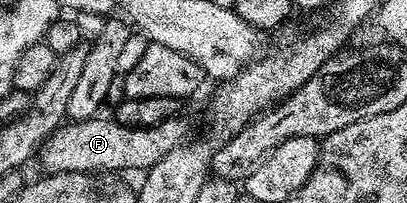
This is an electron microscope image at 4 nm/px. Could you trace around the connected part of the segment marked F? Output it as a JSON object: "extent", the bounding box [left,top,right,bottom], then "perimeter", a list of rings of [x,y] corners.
{"extent":[36,116,191,174],"perimeter":[[[182,116],[169,118],[152,128],[128,128],[124,124],[114,121],[113,117],[102,117],[86,118],[83,122],[70,120],[59,126],[36,154],[37,161],[42,161],[43,171],[46,174],[59,174],[60,172],[80,172],[85,174],[95,172],[94,170],[114,170],[110,172],[139,170],[139,172],[145,172],[151,170],[156,163],[164,160],[177,146],[183,145],[191,137],[190,126],[182,119]]]}

